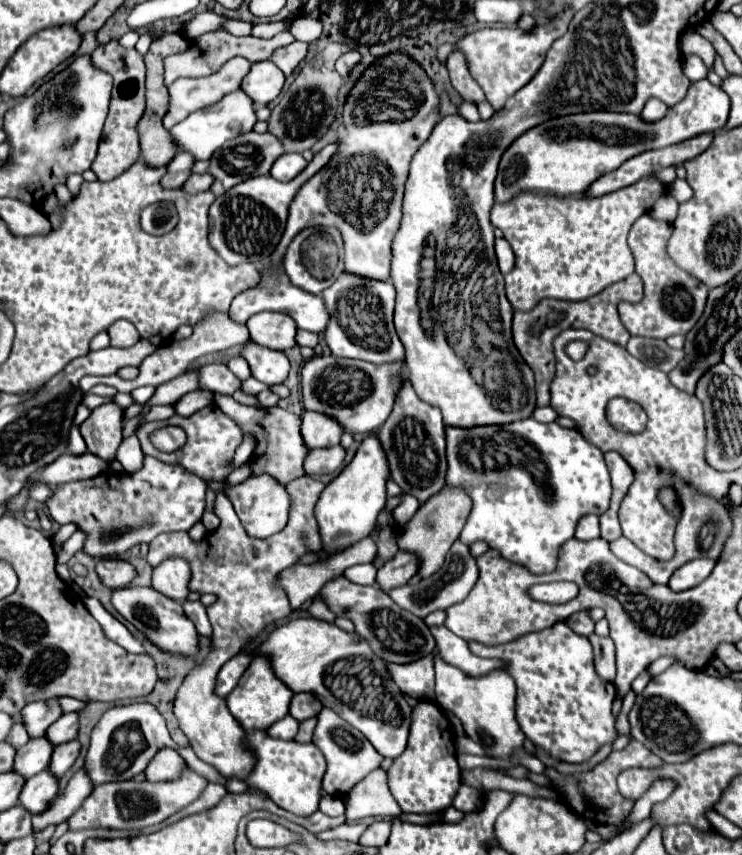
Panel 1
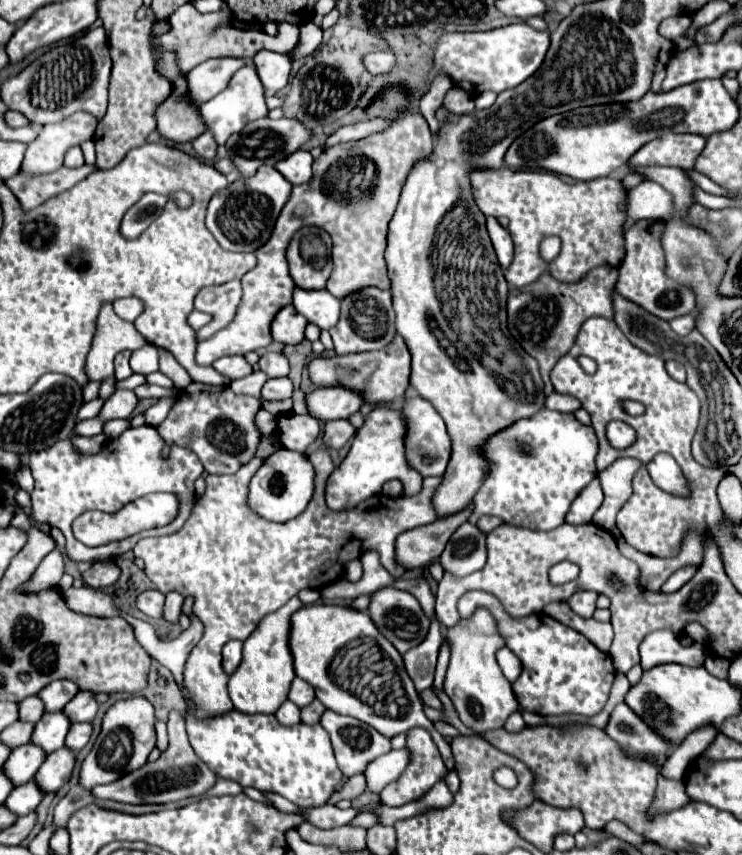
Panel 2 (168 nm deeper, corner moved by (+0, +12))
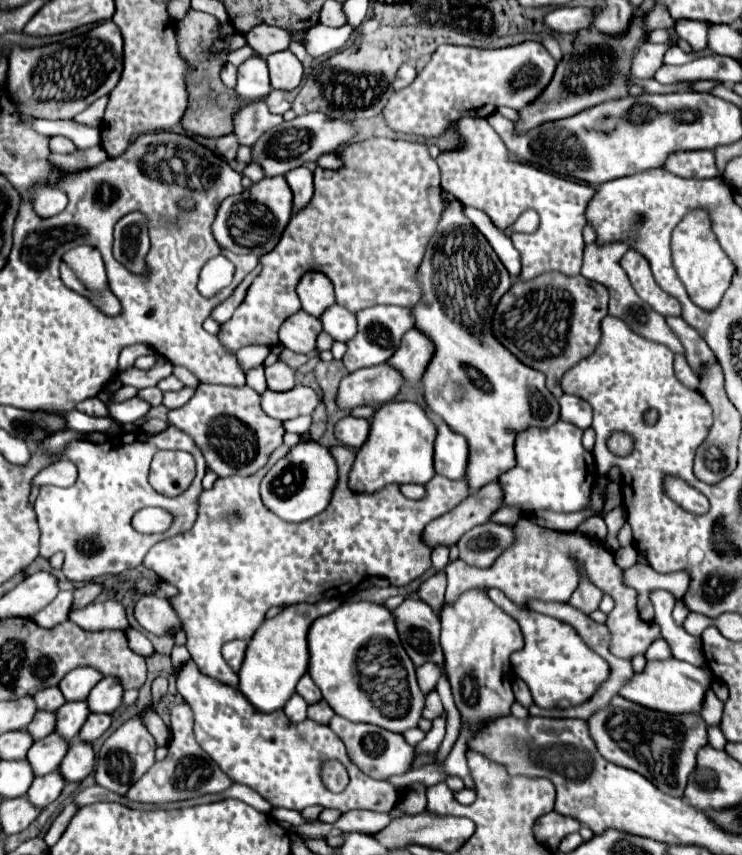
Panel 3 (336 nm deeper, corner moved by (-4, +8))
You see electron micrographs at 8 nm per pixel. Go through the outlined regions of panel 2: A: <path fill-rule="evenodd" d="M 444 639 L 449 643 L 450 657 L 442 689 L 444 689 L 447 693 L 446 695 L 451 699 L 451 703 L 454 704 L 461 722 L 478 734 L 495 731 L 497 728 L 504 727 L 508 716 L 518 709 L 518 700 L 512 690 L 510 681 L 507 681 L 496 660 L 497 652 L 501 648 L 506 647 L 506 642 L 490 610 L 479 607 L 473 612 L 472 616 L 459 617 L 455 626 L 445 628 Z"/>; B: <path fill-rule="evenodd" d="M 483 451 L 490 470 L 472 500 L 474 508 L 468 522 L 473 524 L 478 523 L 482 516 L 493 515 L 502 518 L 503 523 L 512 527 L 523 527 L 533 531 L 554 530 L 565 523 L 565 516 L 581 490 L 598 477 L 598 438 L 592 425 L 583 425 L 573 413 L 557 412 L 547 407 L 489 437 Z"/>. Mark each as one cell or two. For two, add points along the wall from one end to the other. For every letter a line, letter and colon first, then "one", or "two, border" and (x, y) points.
A: one
B: one

